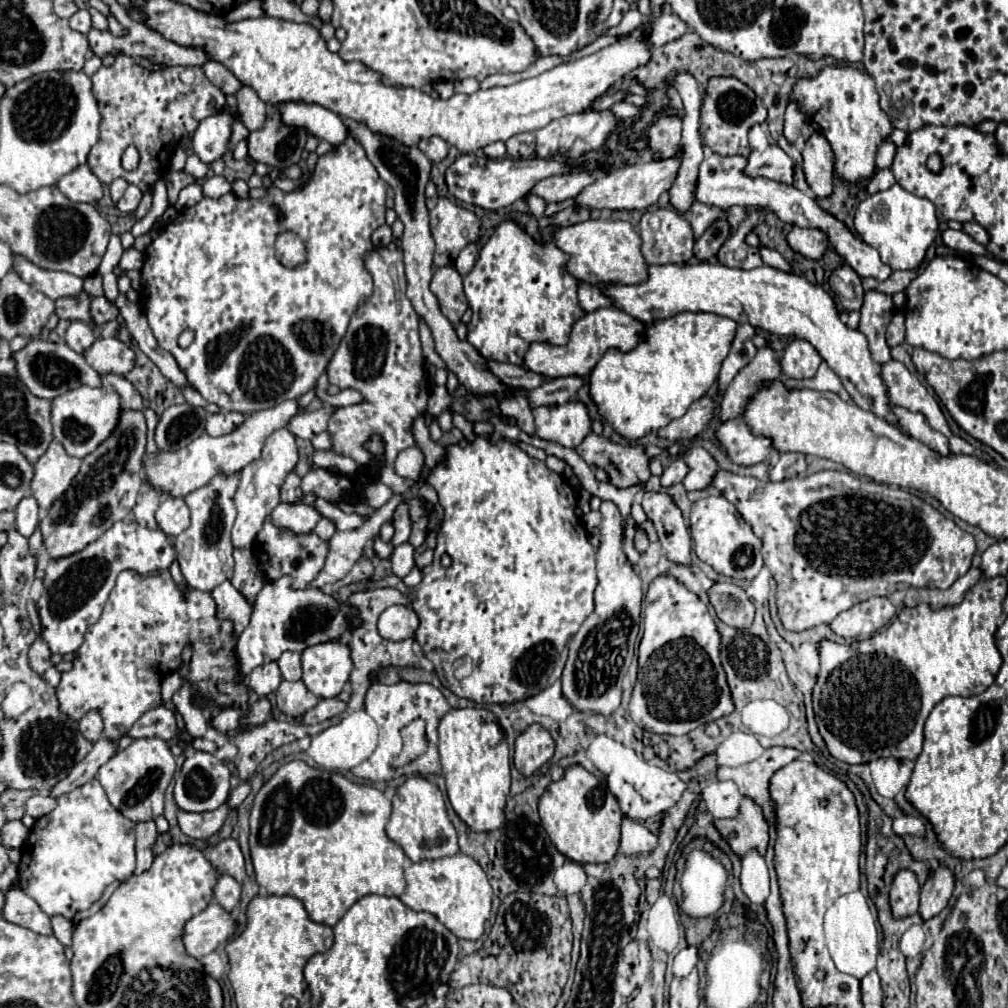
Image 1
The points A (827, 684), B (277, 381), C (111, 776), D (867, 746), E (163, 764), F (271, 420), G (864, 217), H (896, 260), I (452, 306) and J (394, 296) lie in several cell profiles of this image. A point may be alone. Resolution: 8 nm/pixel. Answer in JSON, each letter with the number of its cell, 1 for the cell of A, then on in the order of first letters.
{"A":1,"B":2,"C":3,"D":1,"E":3,"F":4,"G":5,"H":5,"I":6,"J":7}

